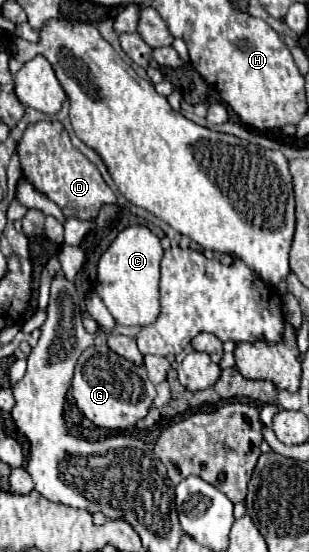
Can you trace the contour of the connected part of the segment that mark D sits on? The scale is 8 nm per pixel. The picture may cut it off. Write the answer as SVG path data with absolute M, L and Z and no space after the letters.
M41 121L27 127L17 145L17 155L21 159L23 177L39 193L47 195L53 203L57 203L65 217L91 219L105 203L117 203L115 193L109 189L109 185L105 185L97 167L77 147L71 145L69 135L59 121Z

